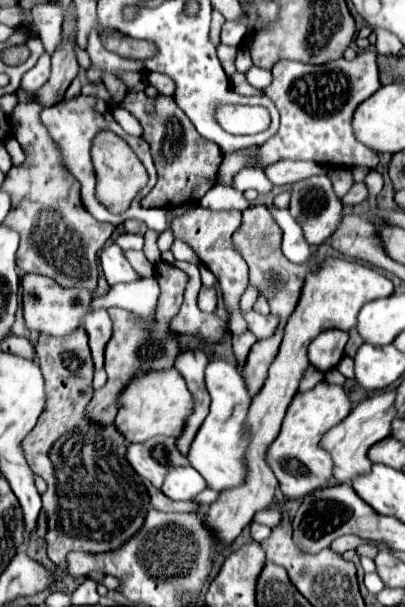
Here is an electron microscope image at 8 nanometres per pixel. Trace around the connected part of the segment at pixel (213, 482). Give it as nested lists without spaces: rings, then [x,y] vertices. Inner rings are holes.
[[[211,361],[205,369],[205,385],[211,395],[211,411],[205,417],[203,425],[199,427],[191,449],[189,449],[189,463],[201,477],[207,481],[209,489],[223,491],[227,487],[235,487],[245,479],[245,447],[247,447],[247,433],[243,431],[243,423],[249,409],[249,395],[243,387],[243,379],[237,373],[237,367],[229,361]]]

